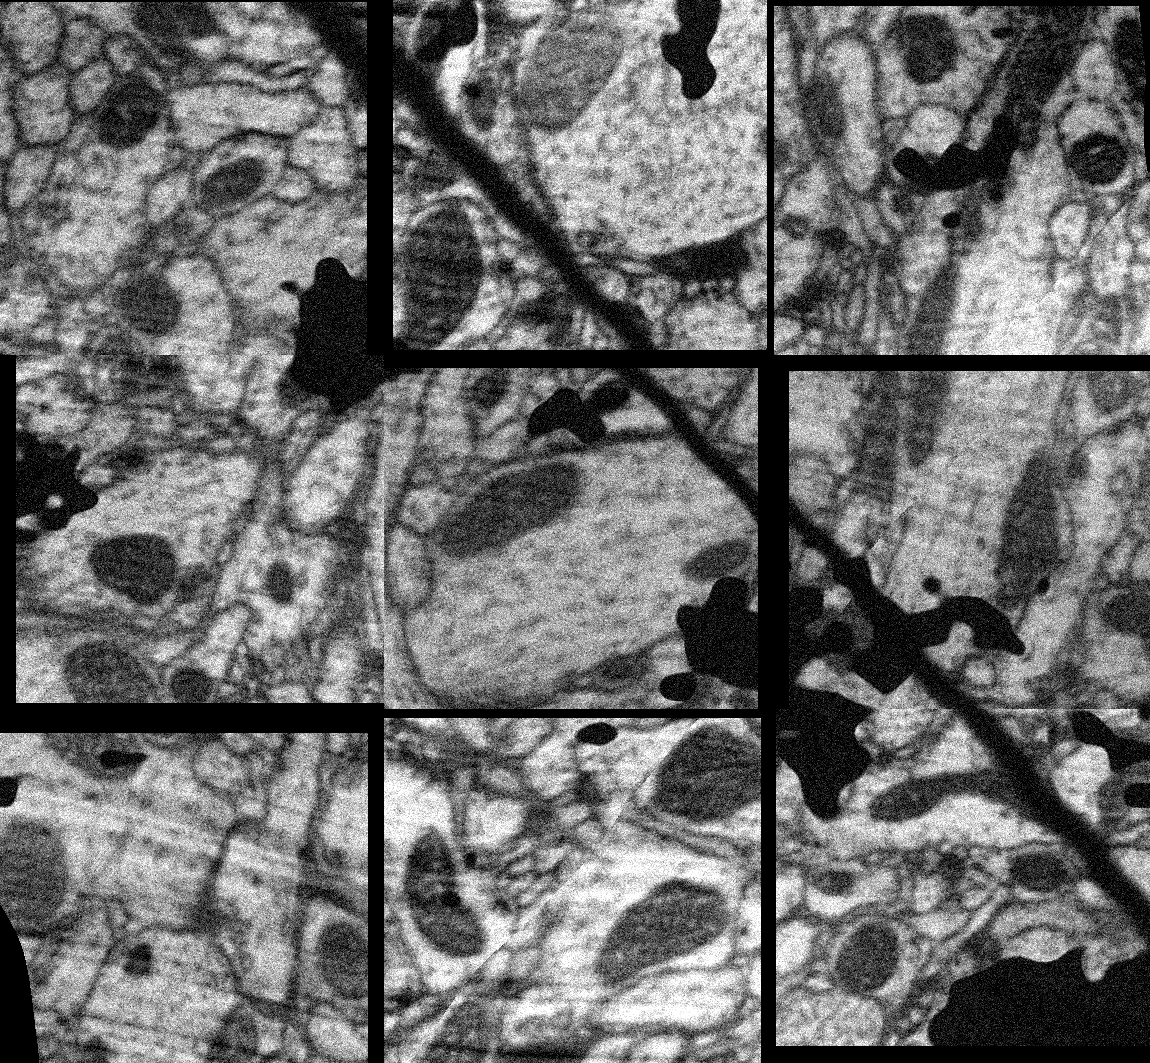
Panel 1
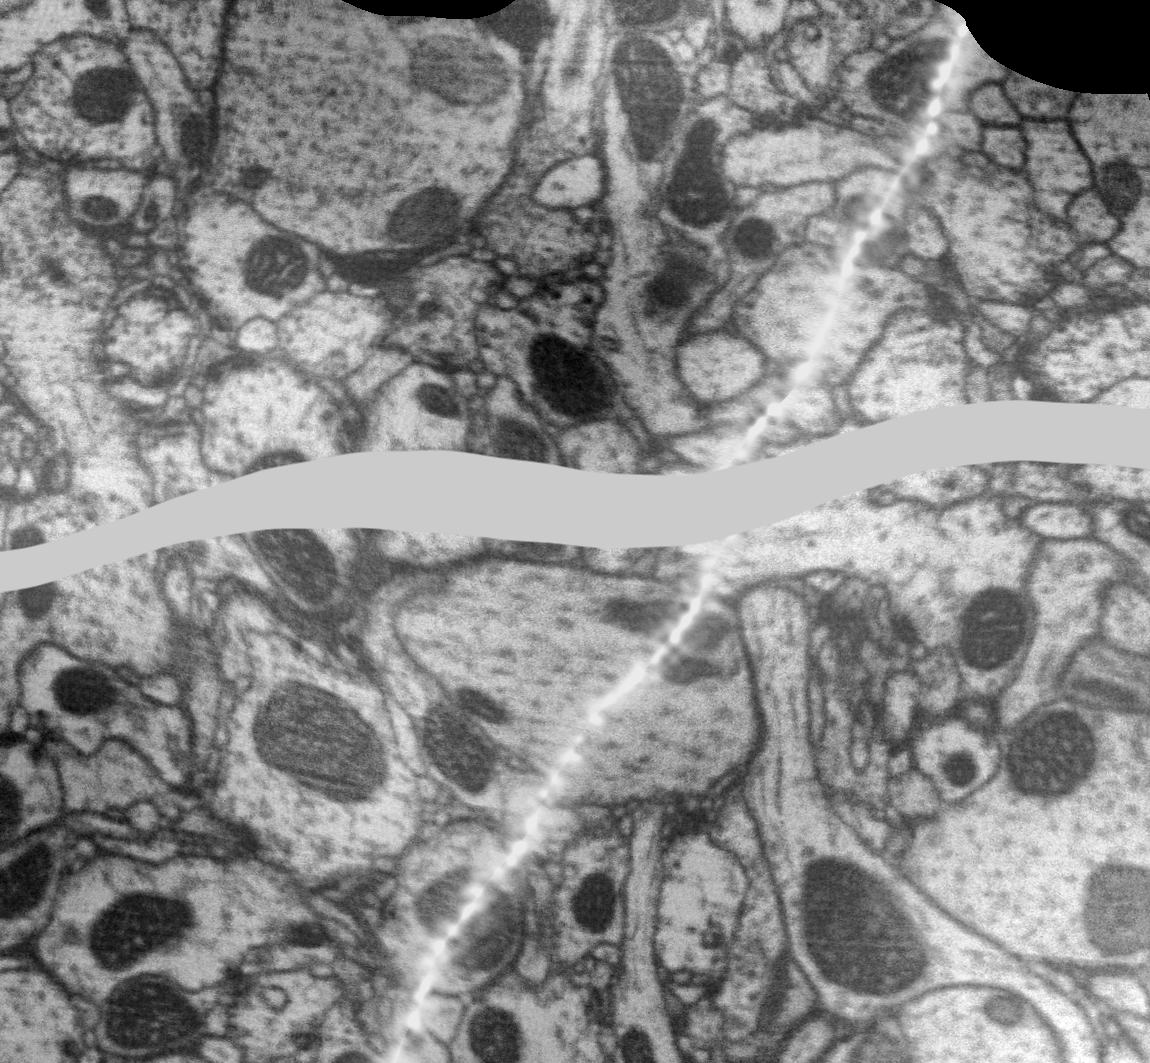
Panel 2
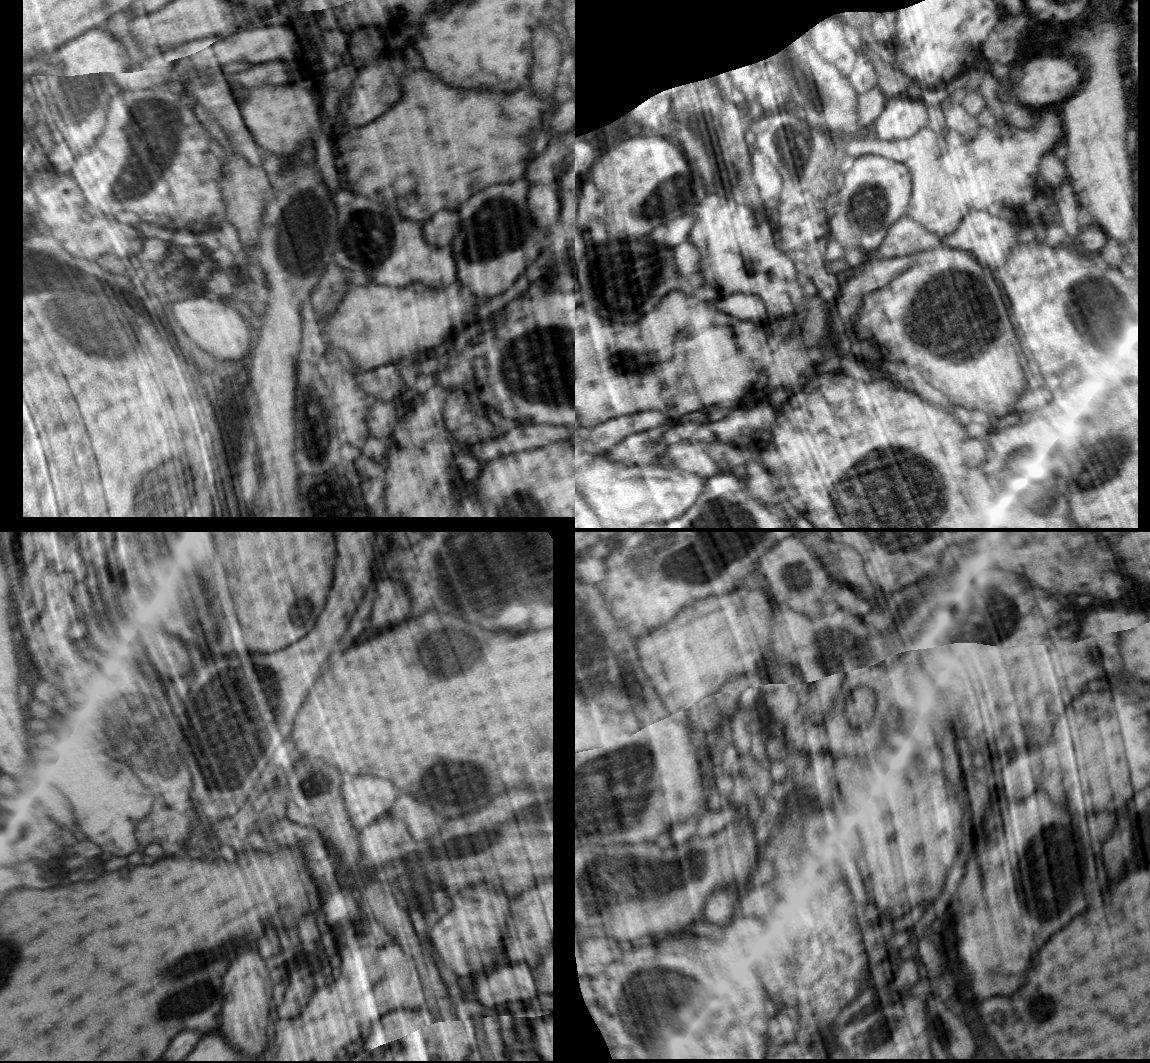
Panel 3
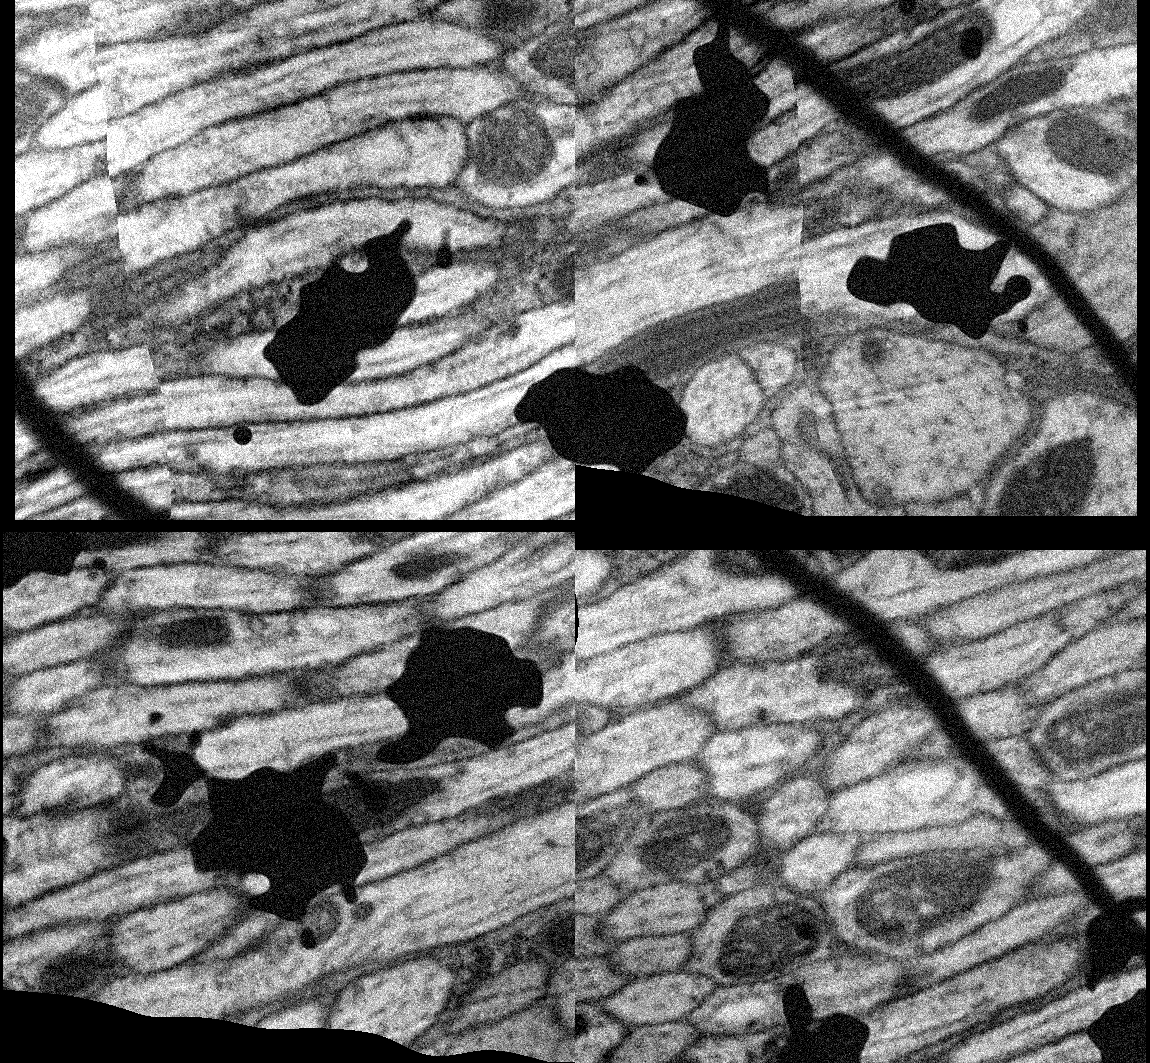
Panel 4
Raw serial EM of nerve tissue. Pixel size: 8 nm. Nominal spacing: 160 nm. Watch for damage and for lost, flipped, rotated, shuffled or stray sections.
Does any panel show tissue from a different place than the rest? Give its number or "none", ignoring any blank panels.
4

